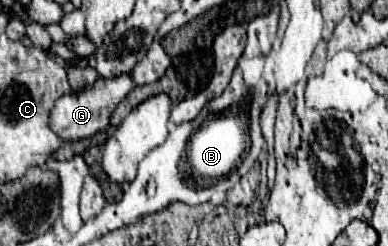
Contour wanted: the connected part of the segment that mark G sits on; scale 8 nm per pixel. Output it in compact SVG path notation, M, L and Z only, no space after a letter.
M120 75L114 79L98 79L88 91L78 95L62 95L52 113L50 113L50 129L62 139L62 141L78 141L84 137L92 137L98 131L108 127L108 119L116 105L134 89L134 83L130 75Z

